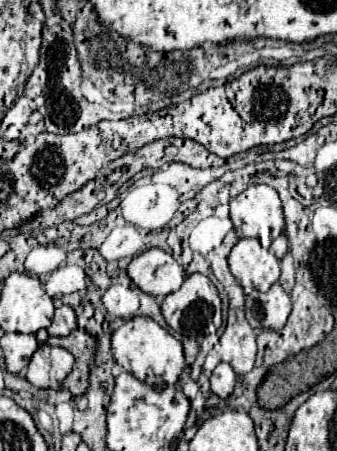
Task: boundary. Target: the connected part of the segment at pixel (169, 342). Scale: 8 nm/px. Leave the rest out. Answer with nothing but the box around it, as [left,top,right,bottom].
[111,316,185,384]

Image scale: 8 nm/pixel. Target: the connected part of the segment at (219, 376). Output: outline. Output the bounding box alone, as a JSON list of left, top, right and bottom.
[211,362,237,400]

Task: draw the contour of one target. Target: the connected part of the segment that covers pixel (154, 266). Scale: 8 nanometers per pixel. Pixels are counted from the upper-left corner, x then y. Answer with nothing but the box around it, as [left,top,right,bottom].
[129,248,185,296]

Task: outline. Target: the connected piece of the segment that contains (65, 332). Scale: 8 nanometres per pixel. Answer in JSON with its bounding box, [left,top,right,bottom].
[47,306,77,336]

